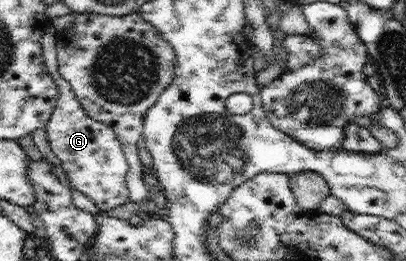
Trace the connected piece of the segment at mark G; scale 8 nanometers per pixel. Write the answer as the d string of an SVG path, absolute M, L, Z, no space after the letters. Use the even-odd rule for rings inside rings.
M50 26L41 38L44 64L58 87L58 102L45 126L47 140L72 186L86 194L101 211L110 210L129 201L125 181L129 164L114 129L99 120L92 120L84 112L70 83L60 76L57 63L57 32L56 28Z

